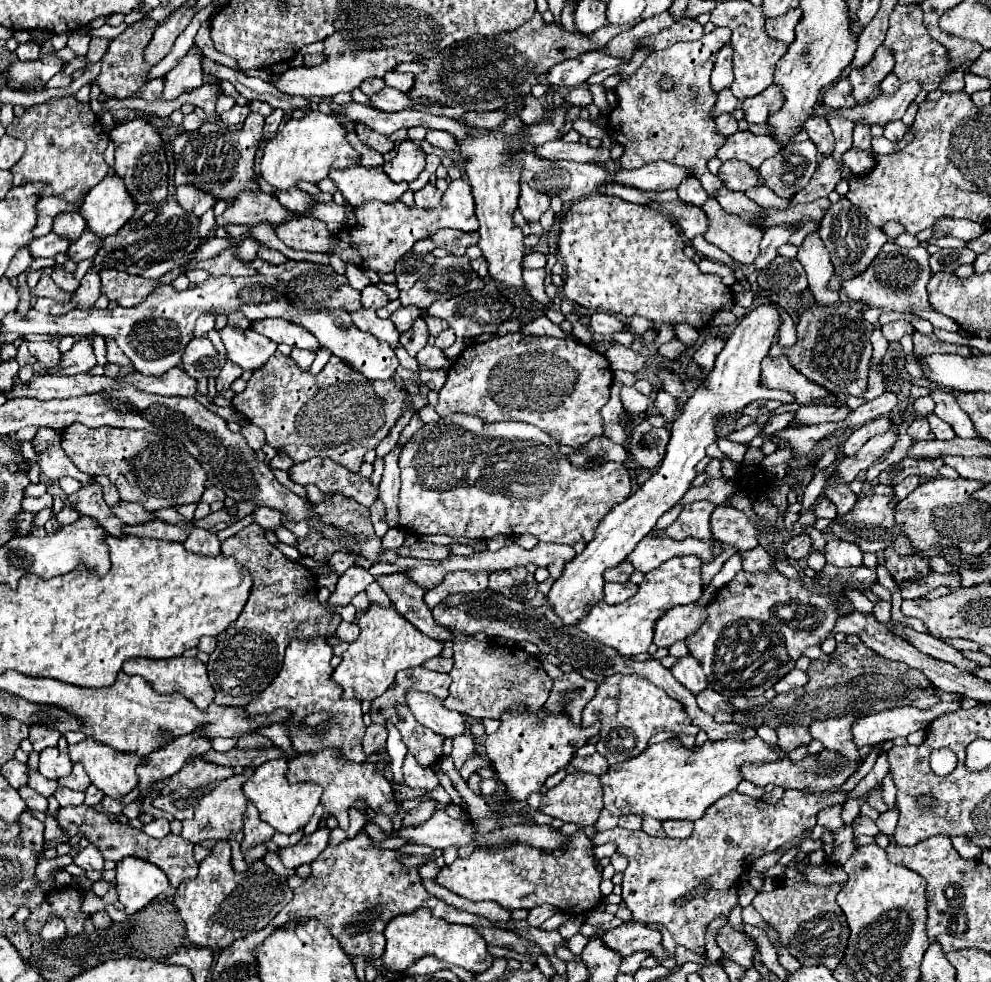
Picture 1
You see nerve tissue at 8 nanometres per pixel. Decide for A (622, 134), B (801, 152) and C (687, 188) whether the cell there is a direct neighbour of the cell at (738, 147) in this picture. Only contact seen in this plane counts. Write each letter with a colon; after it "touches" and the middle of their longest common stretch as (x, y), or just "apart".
A: touches (720, 146)
B: touches (769, 157)
C: apart

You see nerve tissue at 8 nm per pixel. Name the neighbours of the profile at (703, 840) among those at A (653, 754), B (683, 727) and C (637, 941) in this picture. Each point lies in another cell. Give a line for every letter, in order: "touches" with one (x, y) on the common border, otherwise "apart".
A: touches (714, 803)
B: apart
C: touches (640, 920)

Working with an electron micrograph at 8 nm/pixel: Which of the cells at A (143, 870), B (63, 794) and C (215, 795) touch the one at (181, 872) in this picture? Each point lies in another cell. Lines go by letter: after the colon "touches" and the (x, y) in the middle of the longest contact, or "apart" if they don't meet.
A: touches (150, 863)
B: touches (71, 806)
C: touches (186, 840)

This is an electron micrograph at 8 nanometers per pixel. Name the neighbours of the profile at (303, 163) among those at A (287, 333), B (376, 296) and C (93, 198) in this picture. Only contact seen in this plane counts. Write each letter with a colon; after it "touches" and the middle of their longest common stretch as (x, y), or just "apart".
A: apart
B: apart
C: apart

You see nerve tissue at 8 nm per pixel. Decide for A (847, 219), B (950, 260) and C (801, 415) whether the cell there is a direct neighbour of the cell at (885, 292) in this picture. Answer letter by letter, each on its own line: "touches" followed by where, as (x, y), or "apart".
A: touches (865, 269)
B: touches (929, 265)
C: apart

